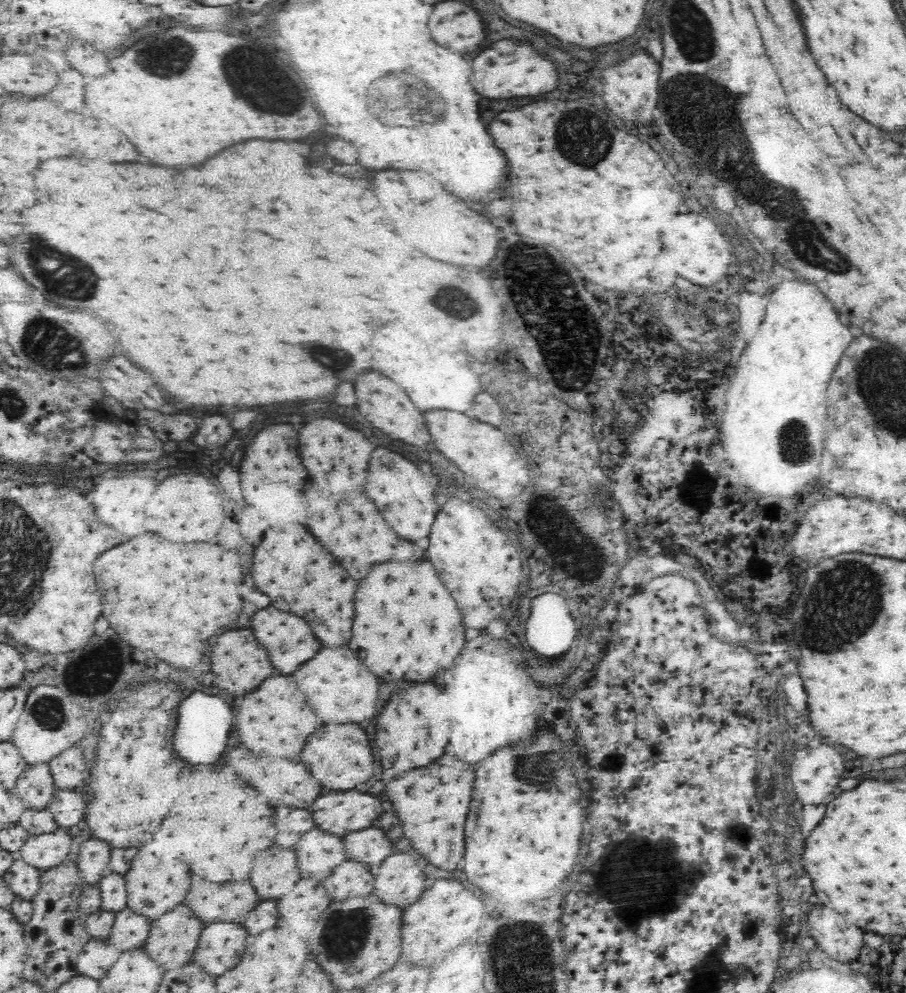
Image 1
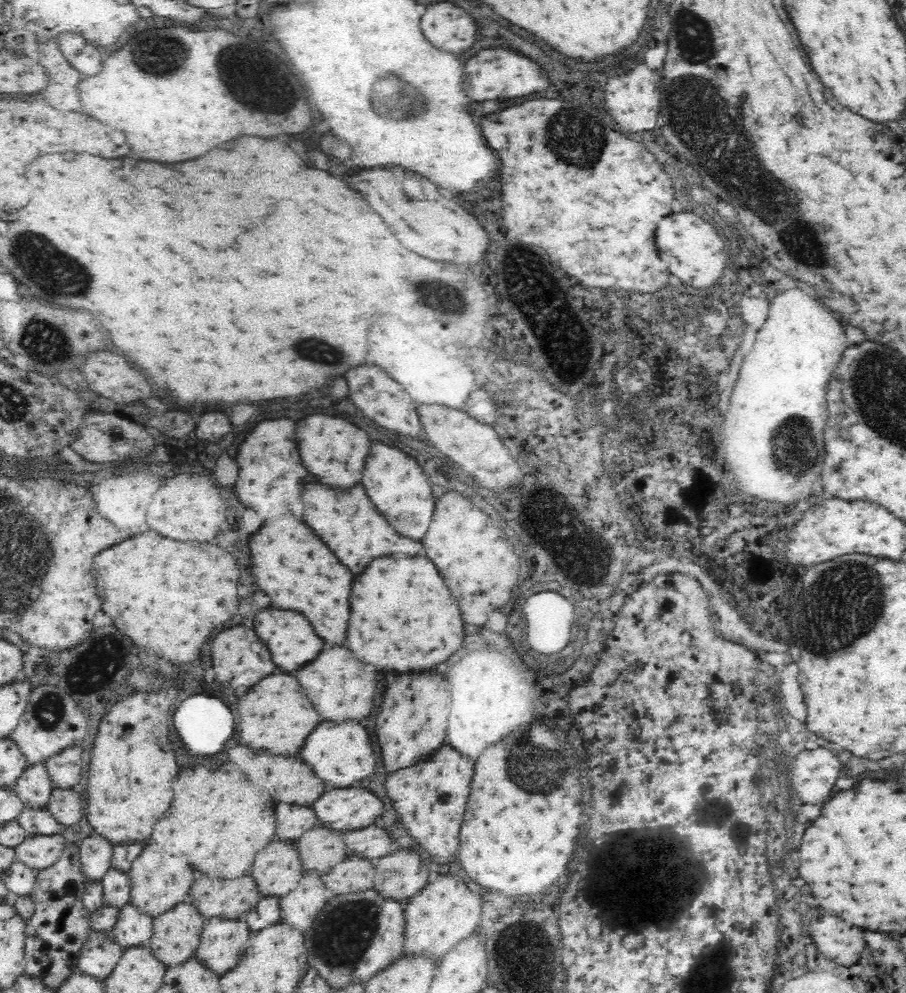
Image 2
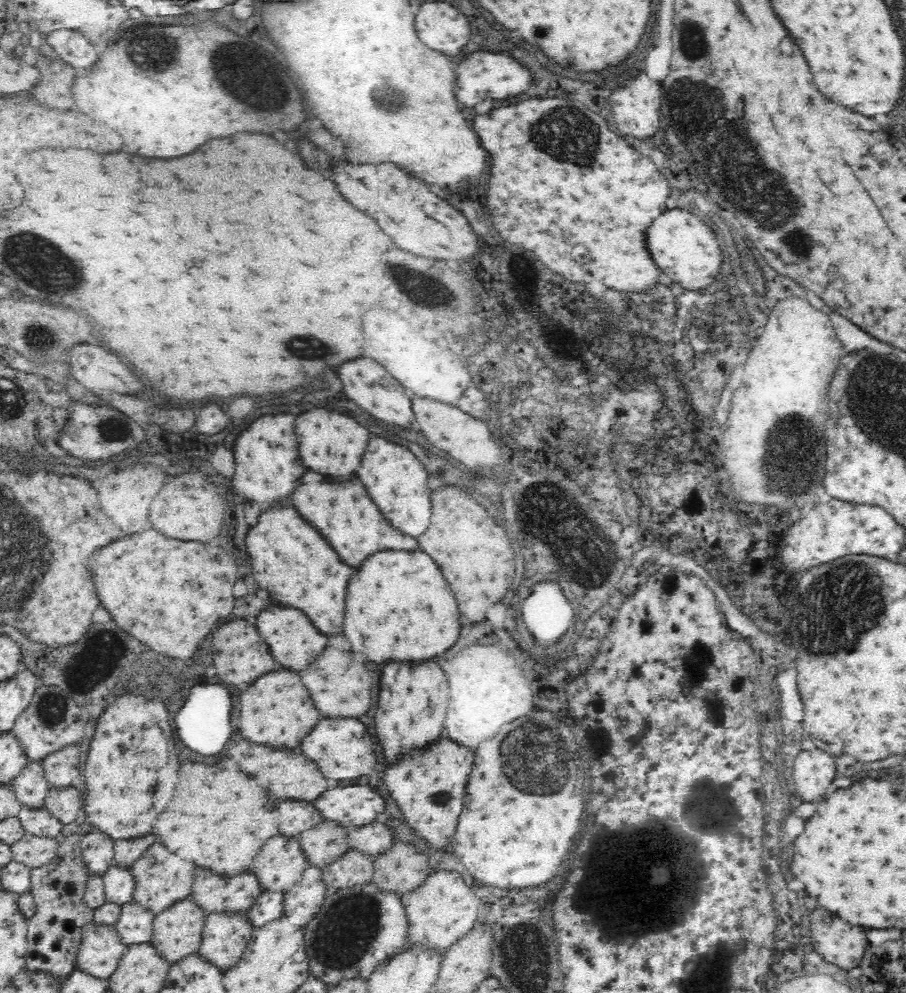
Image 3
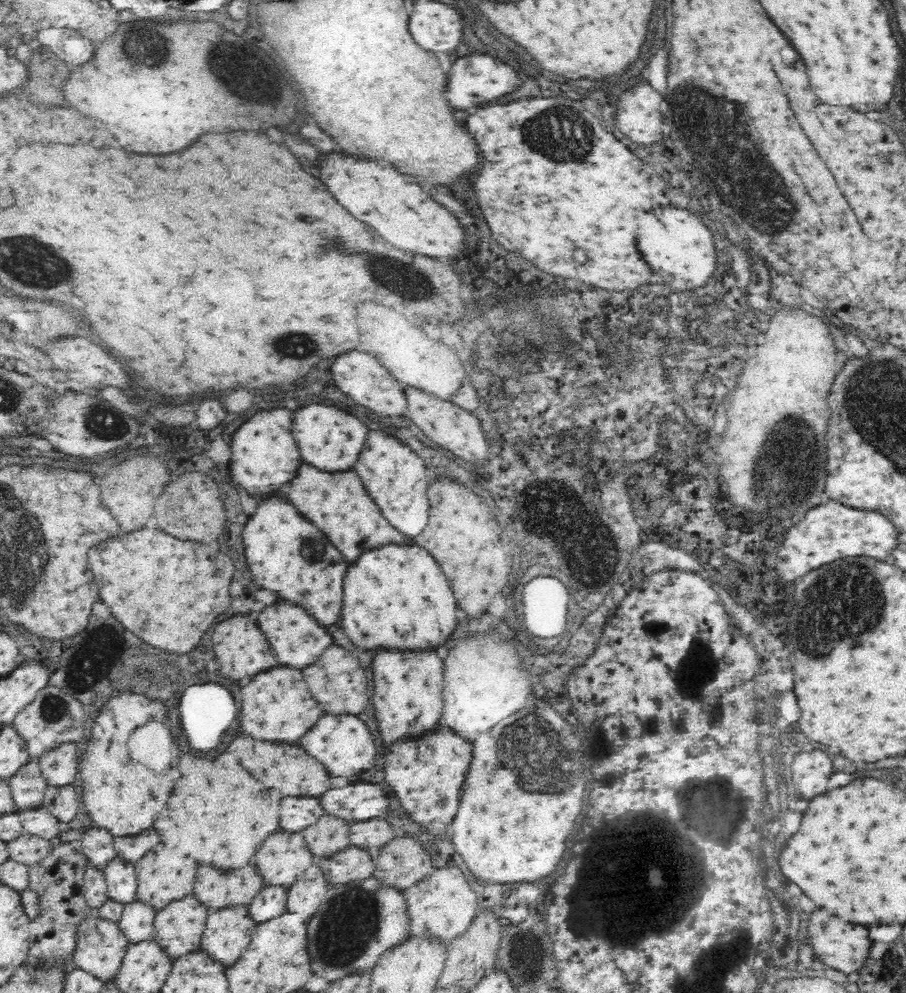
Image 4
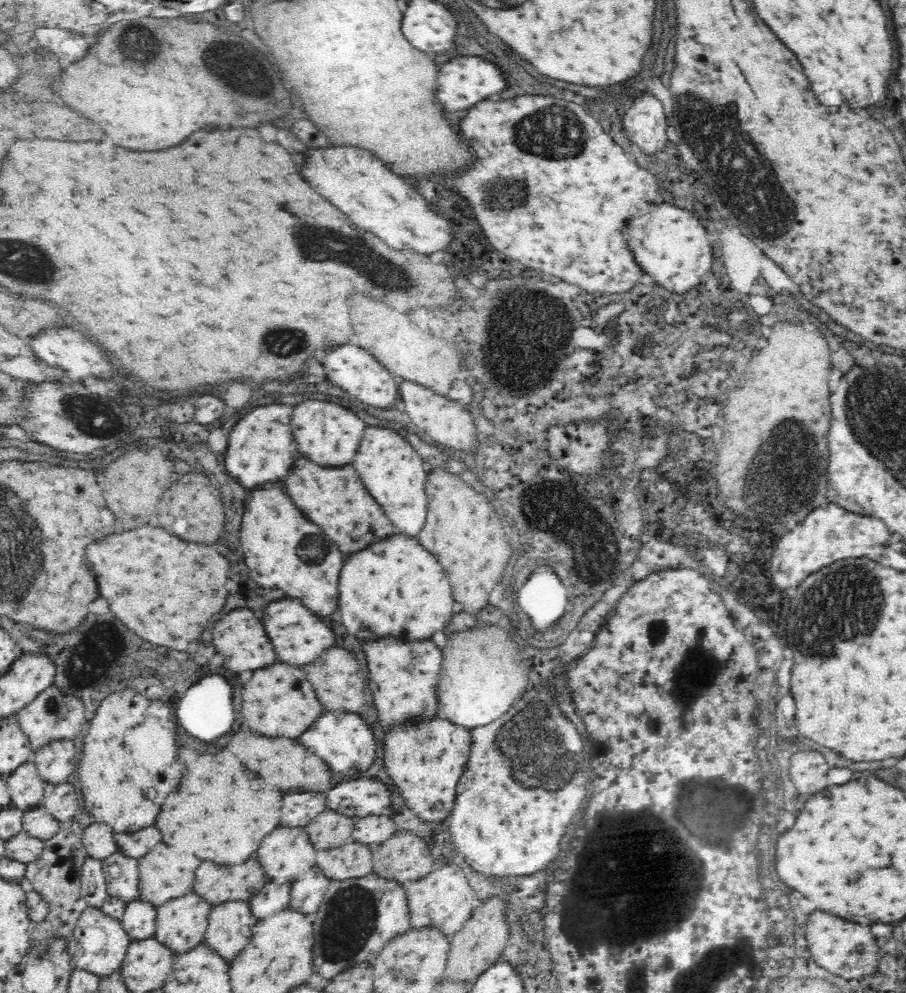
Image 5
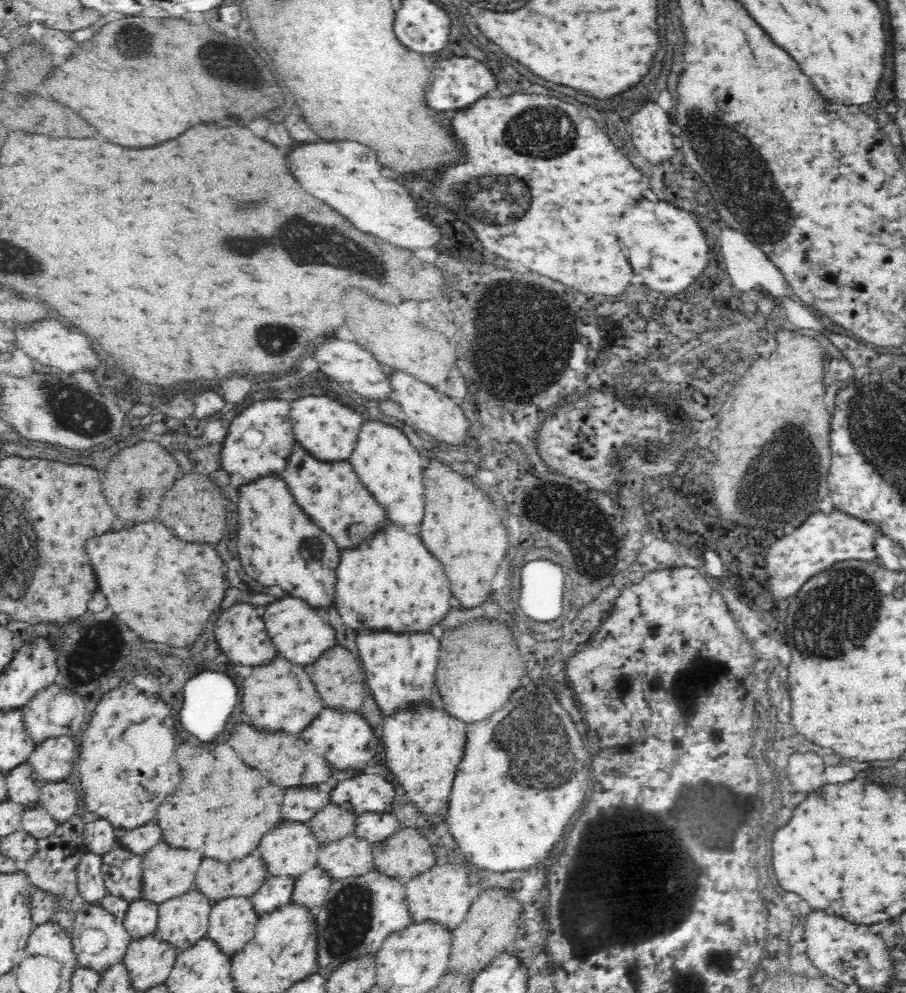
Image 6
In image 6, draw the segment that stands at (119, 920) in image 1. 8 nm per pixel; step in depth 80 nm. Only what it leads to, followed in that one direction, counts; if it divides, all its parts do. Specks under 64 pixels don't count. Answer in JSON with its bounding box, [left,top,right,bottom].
[122,899,157,939]

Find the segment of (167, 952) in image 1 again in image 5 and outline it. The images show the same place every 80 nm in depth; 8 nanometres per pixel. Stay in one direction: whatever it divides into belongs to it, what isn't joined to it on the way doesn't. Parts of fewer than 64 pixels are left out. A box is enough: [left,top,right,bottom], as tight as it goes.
[154,894,212,955]

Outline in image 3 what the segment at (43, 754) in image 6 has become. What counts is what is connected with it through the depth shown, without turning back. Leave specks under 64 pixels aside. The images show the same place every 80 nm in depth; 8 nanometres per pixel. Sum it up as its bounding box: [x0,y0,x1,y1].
[40,745,82,787]

